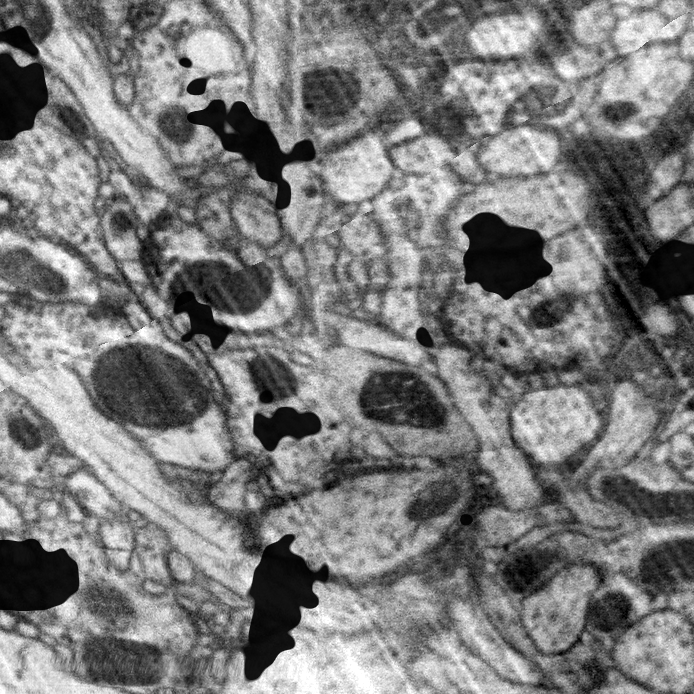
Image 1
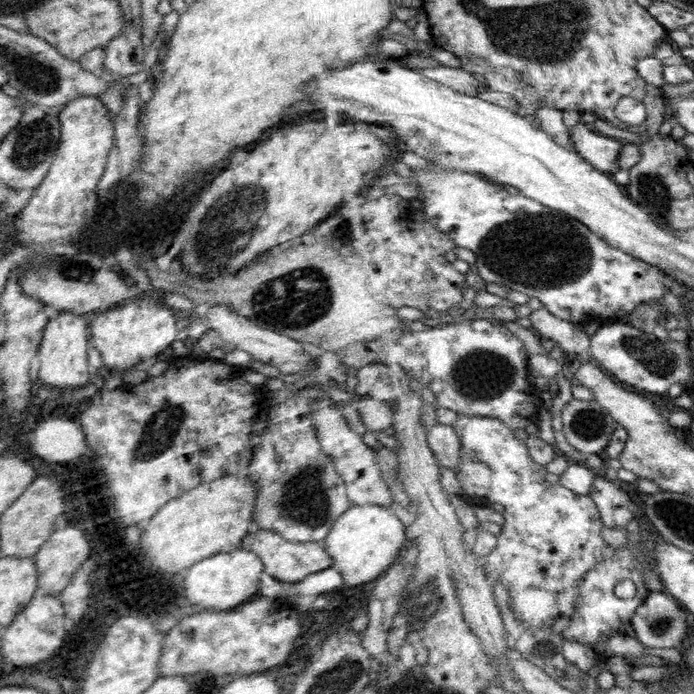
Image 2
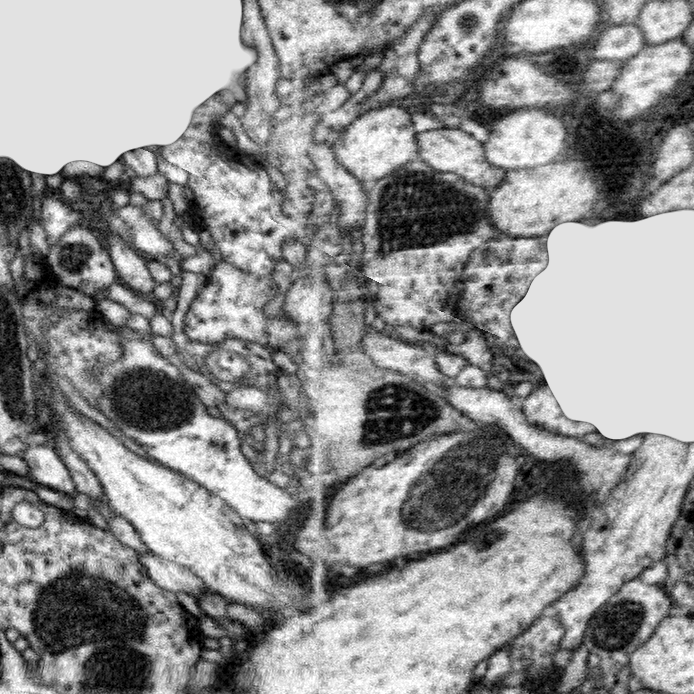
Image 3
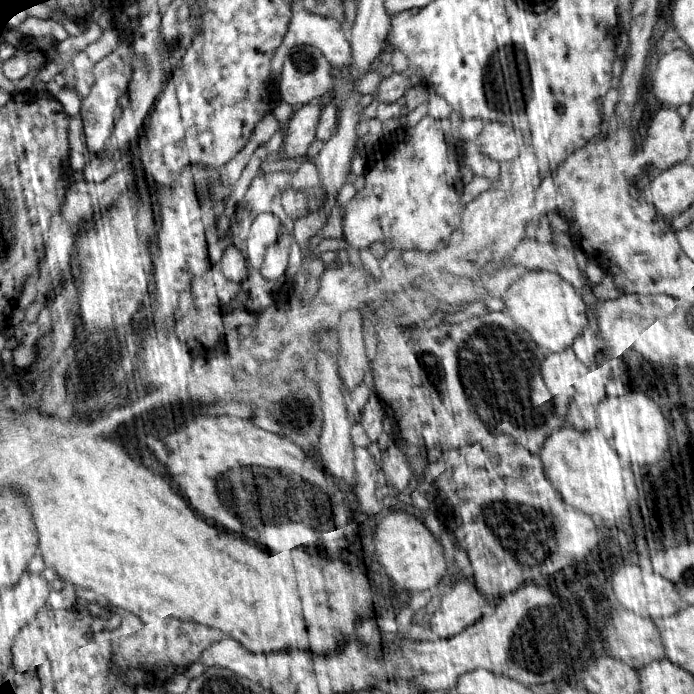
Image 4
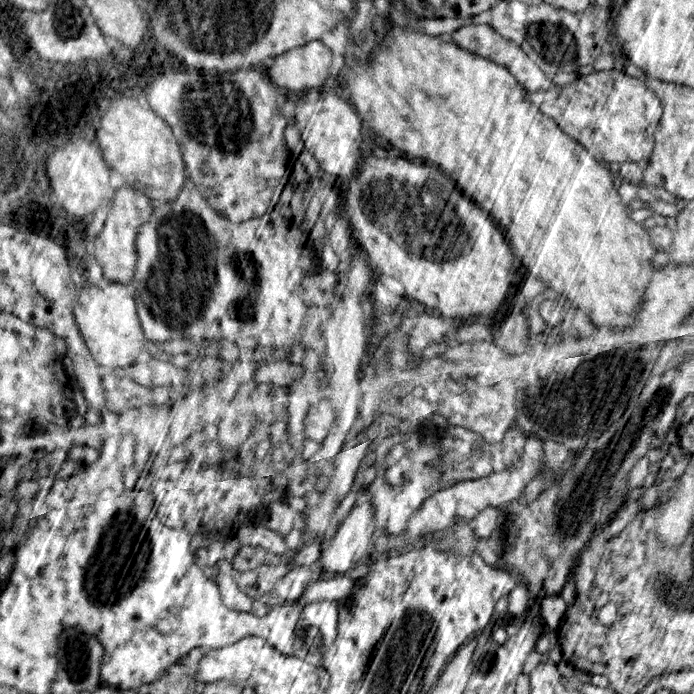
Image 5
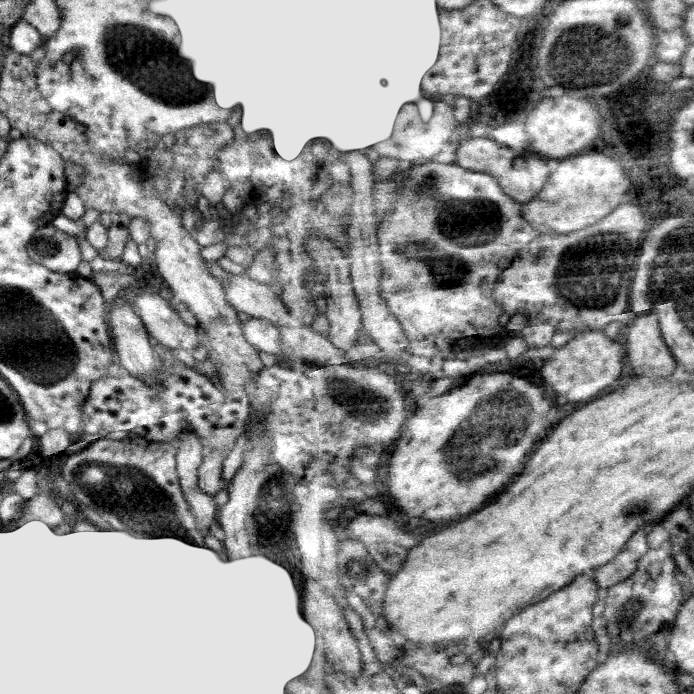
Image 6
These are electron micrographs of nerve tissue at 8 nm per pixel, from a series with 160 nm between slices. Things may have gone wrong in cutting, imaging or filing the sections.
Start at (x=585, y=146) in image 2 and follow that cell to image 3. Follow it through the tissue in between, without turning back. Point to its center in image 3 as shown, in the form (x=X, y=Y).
(x=47, y=468)

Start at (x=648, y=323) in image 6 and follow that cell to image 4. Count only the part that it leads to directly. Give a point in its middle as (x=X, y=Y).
(x=464, y=608)

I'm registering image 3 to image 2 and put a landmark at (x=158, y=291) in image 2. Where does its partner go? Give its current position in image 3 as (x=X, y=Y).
(x=528, y=451)

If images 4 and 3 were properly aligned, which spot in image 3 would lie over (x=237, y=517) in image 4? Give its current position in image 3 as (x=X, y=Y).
(x=461, y=514)

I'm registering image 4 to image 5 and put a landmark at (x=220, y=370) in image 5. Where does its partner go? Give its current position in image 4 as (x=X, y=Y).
(x=439, y=304)

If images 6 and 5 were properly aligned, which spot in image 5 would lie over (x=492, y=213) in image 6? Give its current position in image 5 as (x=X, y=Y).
(x=170, y=221)

